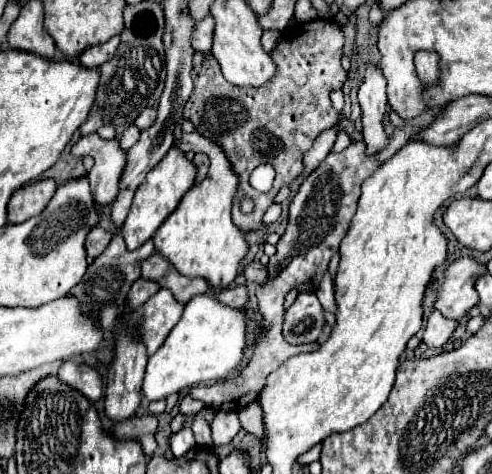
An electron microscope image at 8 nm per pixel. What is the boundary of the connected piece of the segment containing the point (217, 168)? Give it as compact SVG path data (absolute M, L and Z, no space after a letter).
M196 132L182 134L182 138L178 142L174 142L174 146L178 150L182 150L182 152L190 152L190 150L192 152L206 152L208 158L210 158L210 170L208 170L206 178L198 186L192 186L184 194L178 208L156 230L156 234L152 236L152 242L156 246L156 252L160 252L182 276L204 278L208 282L208 288L214 292L216 288L226 288L228 284L234 282L234 278L238 274L240 258L244 258L248 254L248 244L246 244L246 238L244 238L242 230L236 228L232 224L232 220L230 220L232 196L236 194L236 174L232 172L232 168L228 168L228 160L224 160L224 152L220 152L220 148L216 148L216 144L208 144L208 140L200 138Z

